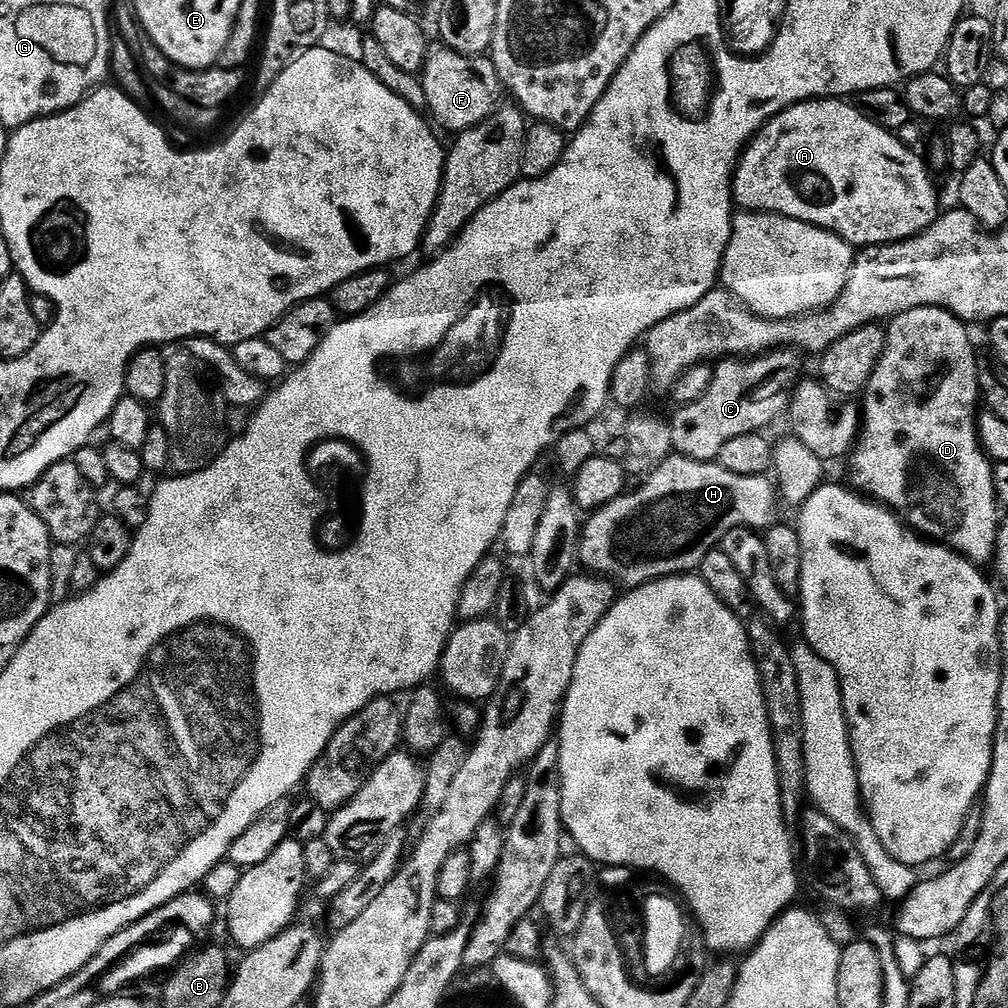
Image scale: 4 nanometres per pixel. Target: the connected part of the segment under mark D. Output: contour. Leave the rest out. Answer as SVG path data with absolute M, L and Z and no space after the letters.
M911 308L905 312L899 312L897 316L887 321L884 334L884 352L876 364L868 387L862 393L862 401L864 400L864 404L862 403L862 431L850 456L850 461L852 460L852 481L850 484L855 491L875 500L877 504L883 504L888 511L896 513L913 532L935 543L944 544L947 548L952 548L977 566L984 566L987 560L989 563L995 557L996 531L1002 516L998 511L996 487L992 477L994 464L988 459L984 449L980 447L980 438L976 431L978 419L976 400L978 404L982 393L980 380L976 377L978 359L976 360L976 352L972 349L972 340L968 337L968 328L969 325L965 321L959 320L954 314L941 308Z

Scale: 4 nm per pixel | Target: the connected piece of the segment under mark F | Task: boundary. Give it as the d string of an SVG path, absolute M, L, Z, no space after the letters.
M432 46L429 47L426 62L418 73L428 103L427 115L437 125L440 123L446 131L452 132L451 134L459 134L478 126L498 107L496 95L502 92L502 88L491 59L484 58L479 61L480 72L476 72L472 64L475 63L471 56L458 54L453 48Z

